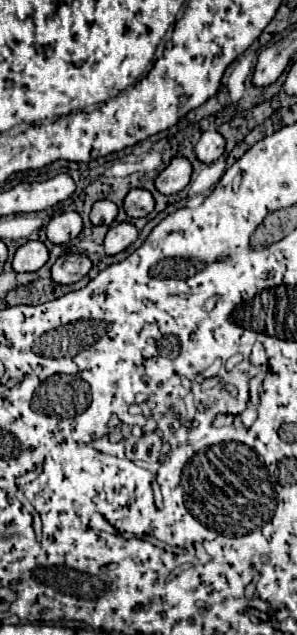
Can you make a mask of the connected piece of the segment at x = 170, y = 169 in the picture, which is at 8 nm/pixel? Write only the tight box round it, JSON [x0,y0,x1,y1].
[155,158,191,196]

